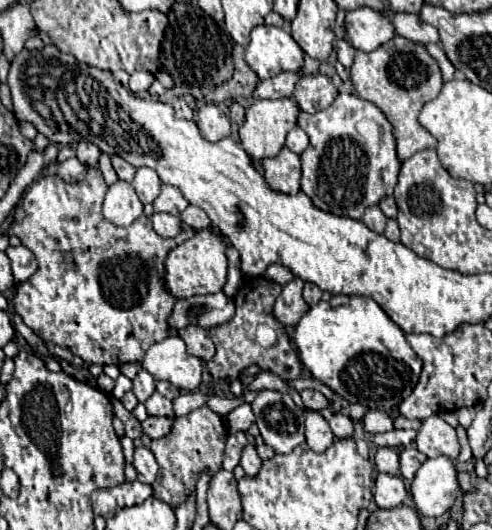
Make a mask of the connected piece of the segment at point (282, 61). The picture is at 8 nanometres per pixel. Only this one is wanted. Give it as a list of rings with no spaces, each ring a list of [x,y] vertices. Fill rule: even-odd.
[[[269,25],[255,27],[251,31],[251,43],[245,49],[245,61],[261,81],[281,71],[299,71],[303,55],[303,49],[287,31]]]

